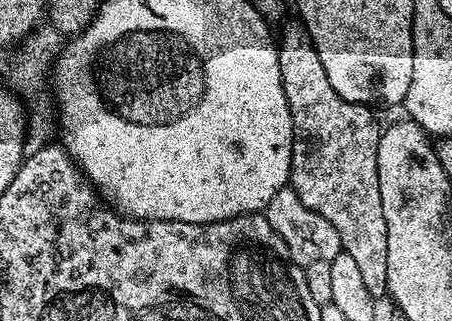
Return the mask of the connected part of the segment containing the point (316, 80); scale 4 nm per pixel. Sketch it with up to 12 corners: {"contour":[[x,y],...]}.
{"contour":[[300,20],[276,38],[288,186],[388,294],[375,111],[328,84]]}

